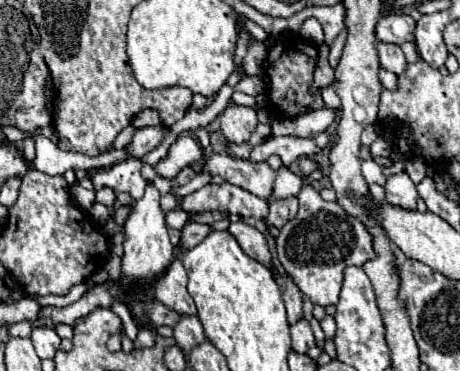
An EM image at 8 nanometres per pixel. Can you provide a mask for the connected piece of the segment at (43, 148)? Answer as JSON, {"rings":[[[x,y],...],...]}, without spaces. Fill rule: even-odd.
{"rings":[[[34,137],[36,141],[36,159],[32,163],[34,169],[48,173],[48,175],[62,175],[66,169],[90,169],[90,167],[104,167],[112,163],[120,163],[126,159],[126,149],[110,151],[98,157],[86,157],[84,153],[66,153],[58,149],[50,139],[46,137]]]}

